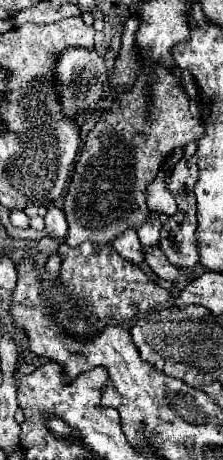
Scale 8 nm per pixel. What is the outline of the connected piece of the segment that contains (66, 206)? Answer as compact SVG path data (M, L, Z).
M157 66L153 70L155 70L155 82L151 84L151 98L145 94L149 78L145 78L143 74L135 80L129 92L121 94L119 100L113 102L111 108L107 108L101 114L95 128L87 134L85 146L81 148L81 154L73 170L69 192L65 194L65 202L63 202L63 210L69 220L69 234L67 234L69 238L65 238L65 244L69 244L71 248L79 246L85 240L93 244L109 244L127 228L141 228L149 218L145 190L155 180L161 162L165 162L169 152L181 148L181 144L189 144L201 138L205 132L205 128L201 126L203 122L189 112L189 98L185 96L177 76Z

